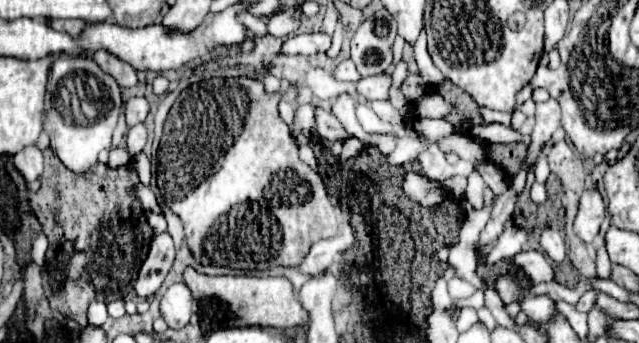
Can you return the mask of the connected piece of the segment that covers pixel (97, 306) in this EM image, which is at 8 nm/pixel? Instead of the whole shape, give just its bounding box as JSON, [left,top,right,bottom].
[87,302,107,326]

